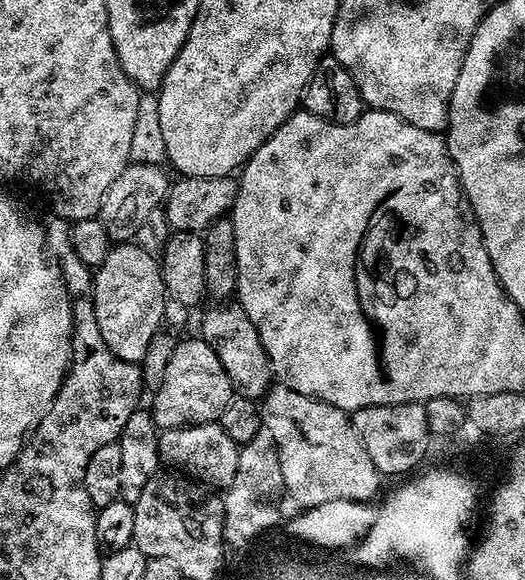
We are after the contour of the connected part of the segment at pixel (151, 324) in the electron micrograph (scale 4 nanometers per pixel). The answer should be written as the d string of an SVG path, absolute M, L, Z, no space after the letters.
M136 244L112 245L111 250L105 256L105 260L94 271L93 285L91 288L91 299L95 305L95 311L97 312L97 328L101 328L101 337L105 339L105 344L109 344L109 352L113 352L113 356L117 356L121 360L139 364L142 358L145 356L145 352L148 351L149 342L153 339L154 334L159 332L161 327L164 325L162 324L163 313L166 312L167 306L169 307L169 299L163 289L163 271L161 269L160 263L157 261L157 258L153 255L150 255L149 252L143 249L143 247Z

